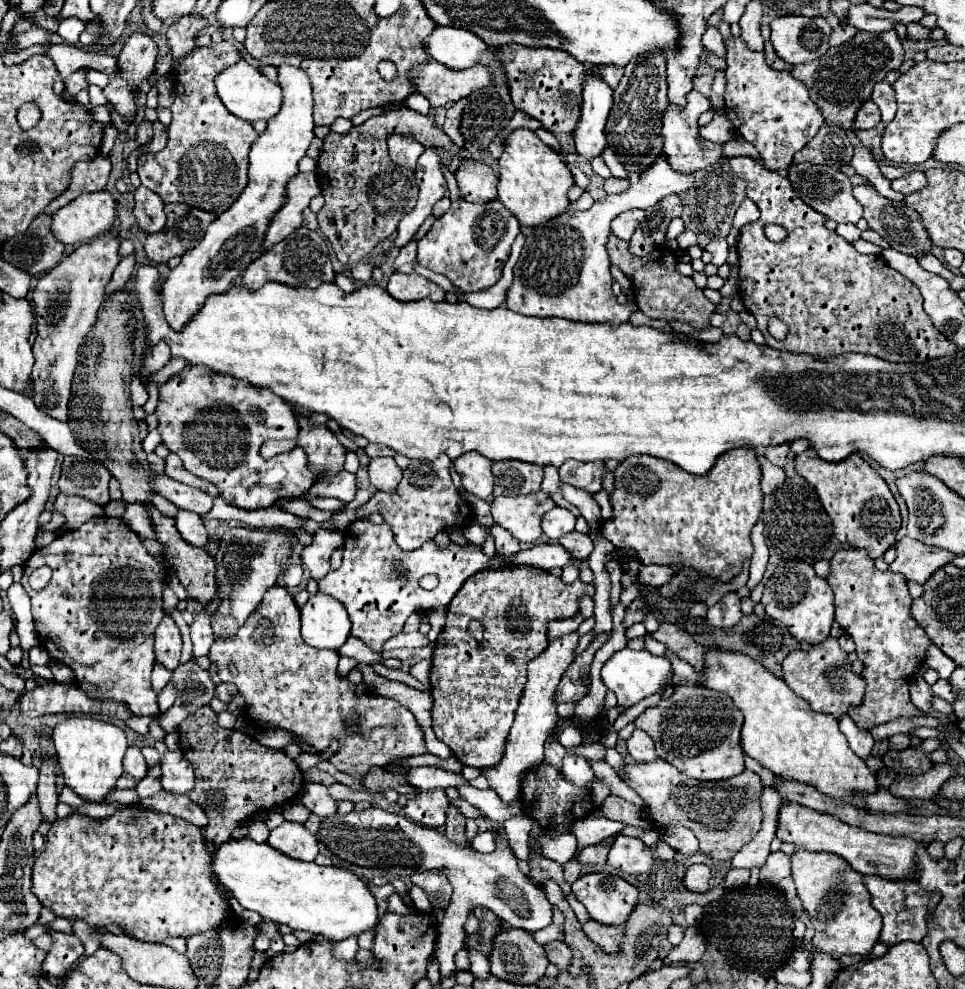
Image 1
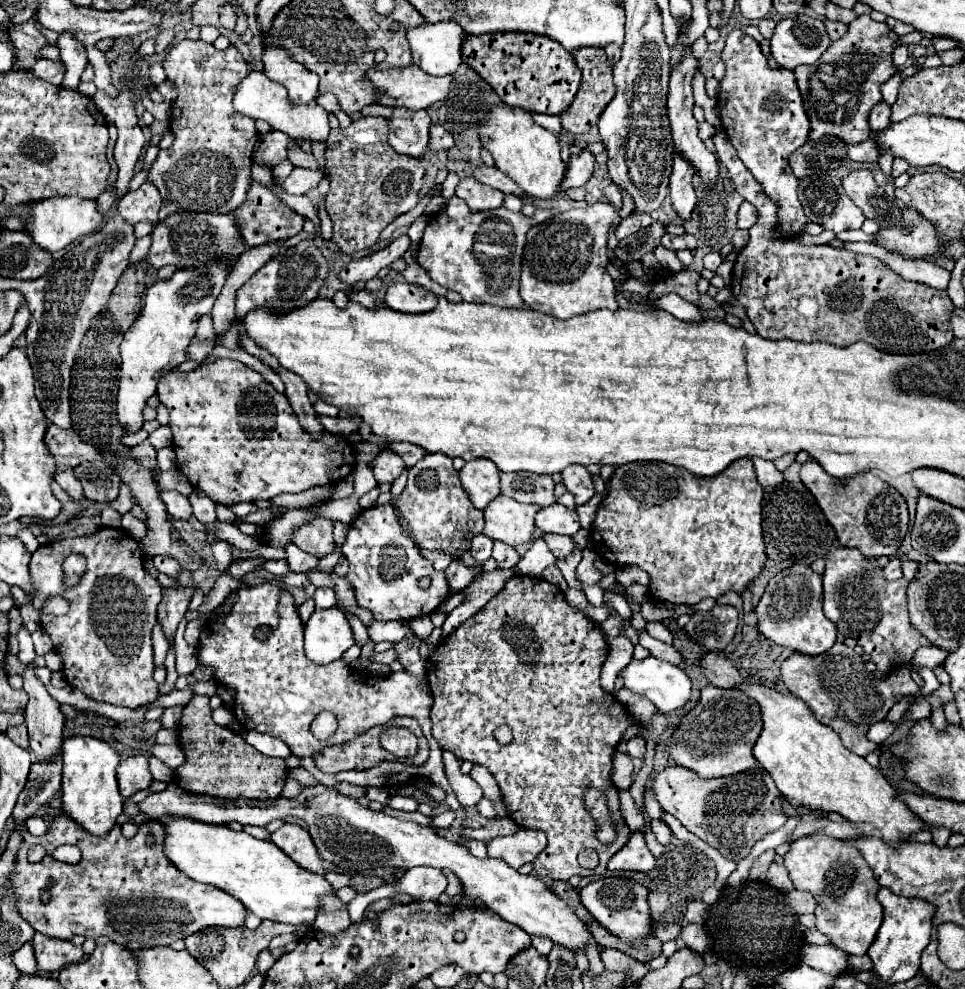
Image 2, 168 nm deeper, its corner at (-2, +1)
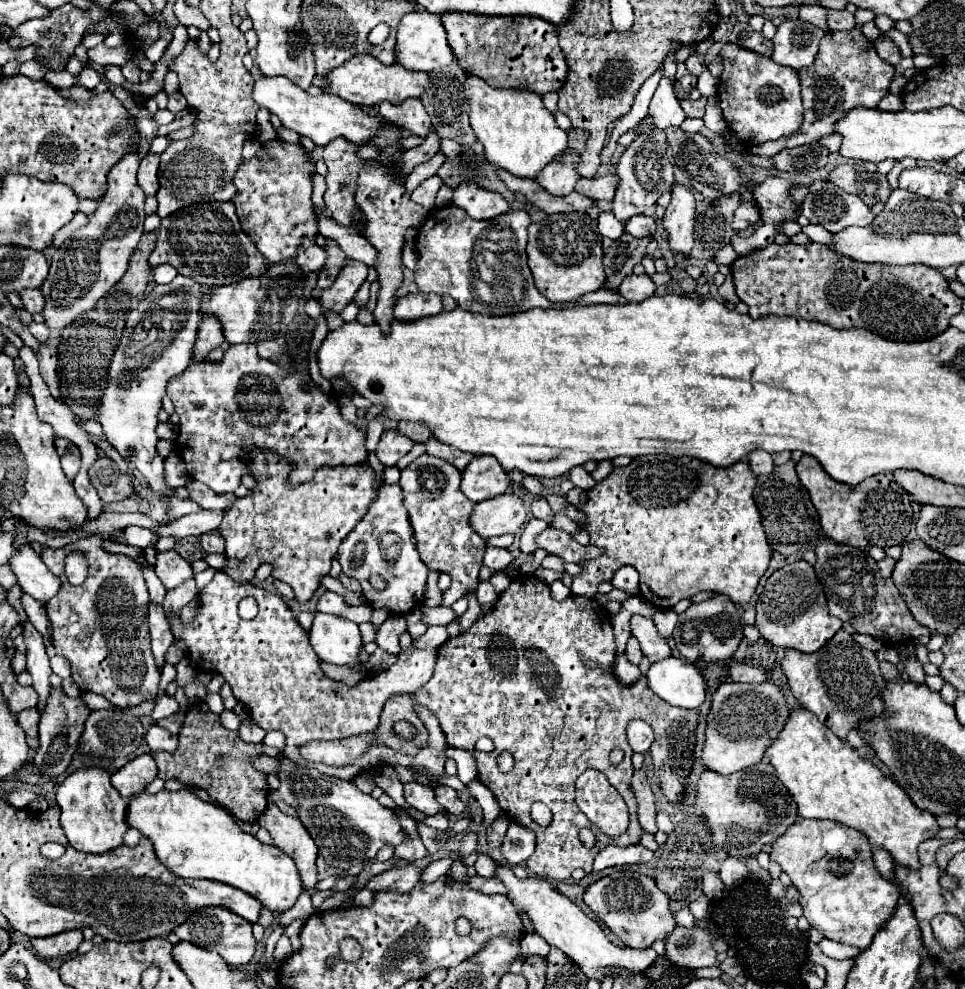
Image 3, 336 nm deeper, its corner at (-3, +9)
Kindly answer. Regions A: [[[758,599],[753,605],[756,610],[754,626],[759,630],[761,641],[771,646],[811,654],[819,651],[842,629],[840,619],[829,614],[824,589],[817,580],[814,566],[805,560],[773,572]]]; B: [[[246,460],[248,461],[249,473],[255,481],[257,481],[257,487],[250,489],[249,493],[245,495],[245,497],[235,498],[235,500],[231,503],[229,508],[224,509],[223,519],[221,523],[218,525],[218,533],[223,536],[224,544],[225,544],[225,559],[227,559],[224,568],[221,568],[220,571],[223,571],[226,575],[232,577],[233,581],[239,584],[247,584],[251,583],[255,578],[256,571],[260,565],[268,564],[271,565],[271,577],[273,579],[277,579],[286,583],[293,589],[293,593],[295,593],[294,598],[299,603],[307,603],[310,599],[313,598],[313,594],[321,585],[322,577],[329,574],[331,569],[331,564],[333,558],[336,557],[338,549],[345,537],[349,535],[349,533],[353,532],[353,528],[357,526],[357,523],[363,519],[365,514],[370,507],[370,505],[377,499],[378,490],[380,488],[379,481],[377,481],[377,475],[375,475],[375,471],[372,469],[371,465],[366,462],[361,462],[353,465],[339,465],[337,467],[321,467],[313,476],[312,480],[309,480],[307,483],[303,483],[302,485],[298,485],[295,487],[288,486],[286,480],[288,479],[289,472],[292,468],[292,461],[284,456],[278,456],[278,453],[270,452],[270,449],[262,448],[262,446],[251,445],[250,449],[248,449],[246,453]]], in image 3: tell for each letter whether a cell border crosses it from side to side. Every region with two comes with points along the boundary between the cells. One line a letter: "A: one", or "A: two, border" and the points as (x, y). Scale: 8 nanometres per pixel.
A: one
B: one

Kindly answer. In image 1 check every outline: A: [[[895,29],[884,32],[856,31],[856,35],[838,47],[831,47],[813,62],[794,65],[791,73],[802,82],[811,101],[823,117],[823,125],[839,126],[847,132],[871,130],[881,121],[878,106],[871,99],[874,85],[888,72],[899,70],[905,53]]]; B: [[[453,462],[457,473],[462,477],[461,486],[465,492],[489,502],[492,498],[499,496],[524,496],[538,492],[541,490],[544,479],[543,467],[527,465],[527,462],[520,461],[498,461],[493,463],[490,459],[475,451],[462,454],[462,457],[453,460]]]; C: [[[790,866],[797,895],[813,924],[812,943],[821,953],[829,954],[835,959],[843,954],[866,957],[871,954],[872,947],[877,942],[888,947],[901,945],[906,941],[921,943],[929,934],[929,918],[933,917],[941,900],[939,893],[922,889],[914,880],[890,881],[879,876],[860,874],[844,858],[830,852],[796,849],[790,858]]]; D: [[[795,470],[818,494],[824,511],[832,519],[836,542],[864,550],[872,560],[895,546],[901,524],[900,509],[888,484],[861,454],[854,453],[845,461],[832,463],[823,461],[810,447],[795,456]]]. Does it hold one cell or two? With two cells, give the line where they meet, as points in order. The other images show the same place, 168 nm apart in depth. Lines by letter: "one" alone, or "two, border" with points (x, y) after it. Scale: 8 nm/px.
A: two, border (870, 99), (864, 101), (856, 112), (854, 119), (855, 130)
B: two, border (493, 463), (491, 465), (493, 477), (492, 497)
C: two, border (865, 875), (864, 884), (871, 905), (882, 919), (879, 941)
D: one

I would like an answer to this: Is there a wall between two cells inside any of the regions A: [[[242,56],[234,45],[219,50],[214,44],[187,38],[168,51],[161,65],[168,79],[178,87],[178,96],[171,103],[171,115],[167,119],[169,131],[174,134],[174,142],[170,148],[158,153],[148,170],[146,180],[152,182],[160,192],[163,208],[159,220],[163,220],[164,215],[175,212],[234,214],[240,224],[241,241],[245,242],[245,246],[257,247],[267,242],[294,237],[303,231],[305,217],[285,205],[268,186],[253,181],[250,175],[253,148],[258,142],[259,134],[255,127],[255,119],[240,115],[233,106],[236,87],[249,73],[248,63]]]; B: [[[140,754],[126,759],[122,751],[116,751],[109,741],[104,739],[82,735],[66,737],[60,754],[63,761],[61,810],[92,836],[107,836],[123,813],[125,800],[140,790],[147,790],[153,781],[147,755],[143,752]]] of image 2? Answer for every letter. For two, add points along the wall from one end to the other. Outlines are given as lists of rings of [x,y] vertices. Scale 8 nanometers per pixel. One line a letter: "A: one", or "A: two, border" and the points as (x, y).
A: two, border (252, 180), (243, 202), (234, 210), (234, 213)
B: two, border (122, 756), (116, 768), (116, 778), (120, 796), (124, 800)

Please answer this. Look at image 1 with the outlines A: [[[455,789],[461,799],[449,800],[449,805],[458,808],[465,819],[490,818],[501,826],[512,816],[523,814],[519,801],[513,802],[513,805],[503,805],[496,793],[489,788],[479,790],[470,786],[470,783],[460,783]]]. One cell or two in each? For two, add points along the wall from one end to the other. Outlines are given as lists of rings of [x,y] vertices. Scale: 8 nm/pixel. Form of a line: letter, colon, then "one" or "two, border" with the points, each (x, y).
A: two, border (461, 799), (463, 798), (467, 801), (484, 817)

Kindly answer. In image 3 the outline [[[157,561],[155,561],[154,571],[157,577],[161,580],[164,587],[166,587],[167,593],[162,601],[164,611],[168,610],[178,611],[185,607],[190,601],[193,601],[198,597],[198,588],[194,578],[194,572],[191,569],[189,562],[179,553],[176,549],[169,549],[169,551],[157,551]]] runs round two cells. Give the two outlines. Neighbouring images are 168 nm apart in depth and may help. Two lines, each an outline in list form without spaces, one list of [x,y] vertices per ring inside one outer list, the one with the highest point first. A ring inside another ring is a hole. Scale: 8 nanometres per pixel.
[[[176,549],[157,551],[154,571],[168,590],[177,588],[177,585],[194,578],[194,572],[189,562]]]
[[[195,578],[185,581],[184,584],[177,585],[177,588],[167,590],[162,601],[164,611],[182,609],[182,607],[198,597],[198,592]]]

